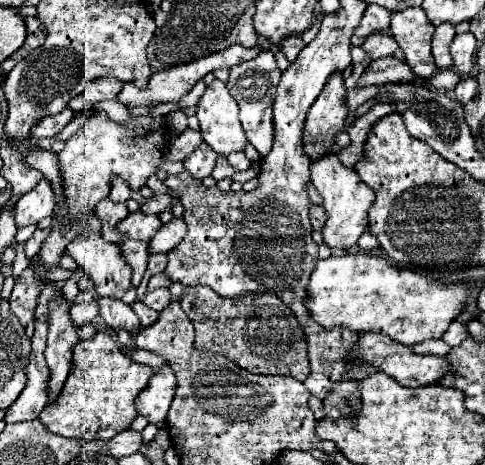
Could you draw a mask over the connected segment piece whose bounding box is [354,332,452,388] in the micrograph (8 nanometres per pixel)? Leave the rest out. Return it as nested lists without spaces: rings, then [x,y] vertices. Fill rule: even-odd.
[[[362,334],[358,346],[354,348],[354,354],[372,366],[378,366],[380,372],[386,372],[388,376],[396,378],[402,386],[410,386],[410,388],[418,388],[418,386],[428,386],[428,384],[436,384],[438,380],[442,380],[442,376],[446,376],[446,372],[452,370],[452,364],[442,358],[442,356],[420,356],[416,354],[412,348],[398,344],[394,340],[390,340],[388,336],[382,334]]]

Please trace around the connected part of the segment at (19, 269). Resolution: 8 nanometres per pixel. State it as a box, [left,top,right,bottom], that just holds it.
[13,243,31,279]

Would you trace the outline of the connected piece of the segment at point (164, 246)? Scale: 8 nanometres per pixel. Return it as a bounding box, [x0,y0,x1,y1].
[150,218,186,254]

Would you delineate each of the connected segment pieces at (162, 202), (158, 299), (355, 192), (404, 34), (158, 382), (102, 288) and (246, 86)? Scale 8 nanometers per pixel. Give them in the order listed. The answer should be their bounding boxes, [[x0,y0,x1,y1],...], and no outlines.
[[142,194,172,214],[140,288,170,312],[310,152,374,250],[392,8,436,78],[136,366,176,428],[66,210,132,300],[226,50,282,158]]

